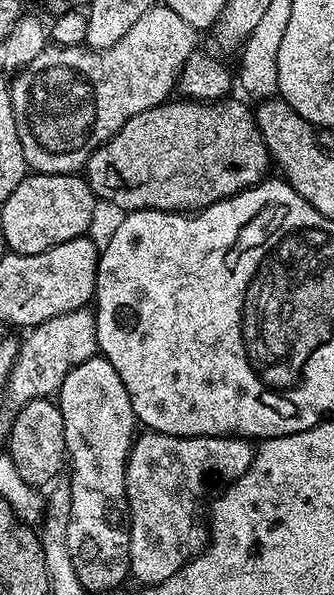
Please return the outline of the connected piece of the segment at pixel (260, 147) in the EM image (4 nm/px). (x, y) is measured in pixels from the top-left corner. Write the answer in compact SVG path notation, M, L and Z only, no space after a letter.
M177 98L128 120L119 132L94 152L88 162L87 179L94 193L99 194L102 201L110 200L125 208L121 210L154 208L192 214L261 183L266 179L268 172L265 171L271 163L269 145L257 124L254 109L248 108L241 100L233 99L202 102Z

